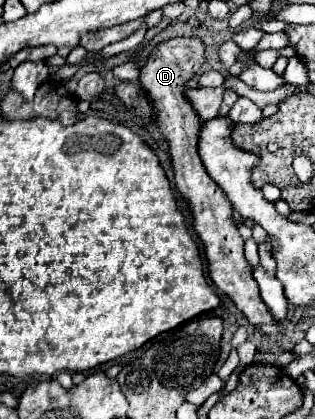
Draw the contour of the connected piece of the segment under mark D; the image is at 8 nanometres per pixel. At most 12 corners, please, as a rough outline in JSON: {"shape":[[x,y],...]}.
{"shape":[[200,38],[160,42],[140,72],[170,144],[176,188],[204,244],[212,284],[268,336],[232,204],[198,154],[184,98],[204,64]]}

